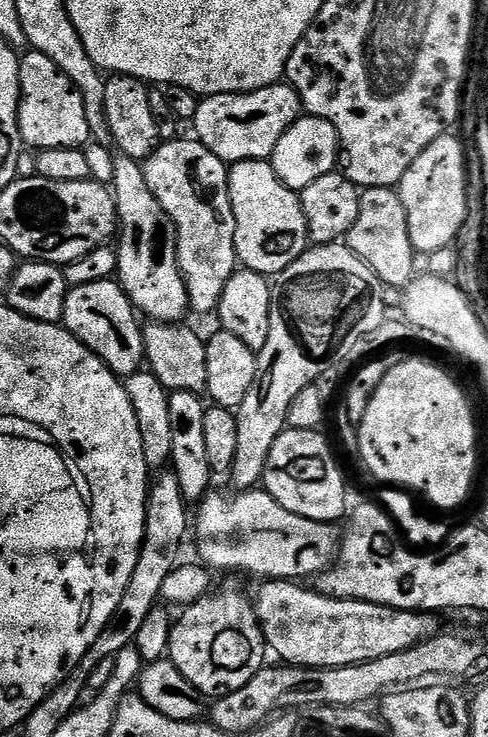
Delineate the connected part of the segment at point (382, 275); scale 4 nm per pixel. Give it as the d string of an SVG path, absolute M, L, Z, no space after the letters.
M396 188L363 189L358 218L354 218L354 226L350 226L342 242L358 259L366 262L366 266L370 266L381 285L389 284L392 288L403 290L417 275L418 253L410 242L410 230L406 226L406 206L402 206L402 198Z

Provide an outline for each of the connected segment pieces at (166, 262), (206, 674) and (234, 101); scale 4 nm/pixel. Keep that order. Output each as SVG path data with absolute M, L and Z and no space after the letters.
M119 154L114 155L114 178L110 185L110 191L112 193L113 200L116 201L116 219L118 221L118 240L120 236L120 244L115 245L116 250L116 276L118 277L118 283L123 288L128 300L131 302L132 307L139 310L141 313L144 312L148 315L147 319L152 322L159 322L161 324L178 324L181 323L185 318L184 315L189 315L190 309L188 306L188 291L184 285L184 279L180 273L180 268L176 265L176 243L174 241L174 229L172 227L172 219L166 214L166 210L162 210L162 206L154 194L150 190L146 178L144 177L144 169L141 161L131 160L128 156L121 156Z
M226 589L221 596L204 596L196 604L187 605L181 612L184 613L181 614L180 620L178 616L172 625L167 659L180 671L182 678L190 682L190 686L200 691L201 697L219 698L229 696L234 690L242 690L242 686L246 686L246 682L250 682L250 678L254 678L254 674L258 674L260 669L265 667L266 645L255 611L250 607L249 601L247 604L234 589Z
M287 82L273 84L257 92L231 92L205 96L197 103L195 139L205 144L219 160L229 165L243 160L271 161L278 138L302 115L298 94Z

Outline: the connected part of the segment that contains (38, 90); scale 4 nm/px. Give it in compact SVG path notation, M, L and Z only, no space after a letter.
M25 51L20 62L20 139L32 150L46 148L83 149L89 143L92 128L88 125L88 108L84 96L76 89L69 73L62 71L46 54Z

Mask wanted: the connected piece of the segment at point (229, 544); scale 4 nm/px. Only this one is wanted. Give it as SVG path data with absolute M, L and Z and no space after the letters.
M240 490L236 496L209 491L199 501L200 513L194 516L194 536L201 565L220 572L249 572L261 581L304 582L307 576L319 577L332 567L338 556L338 532L331 524L314 522L290 514L268 492Z

